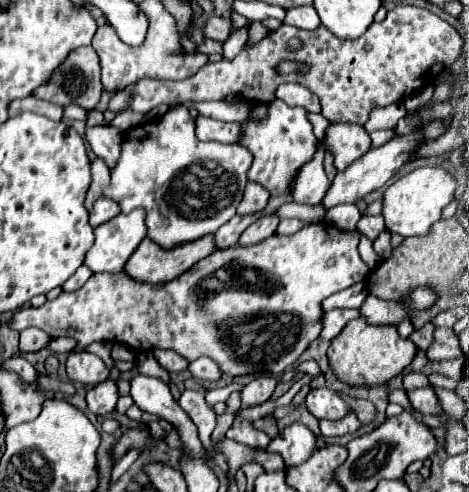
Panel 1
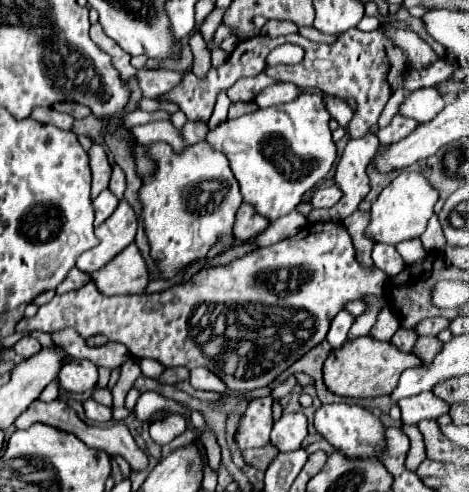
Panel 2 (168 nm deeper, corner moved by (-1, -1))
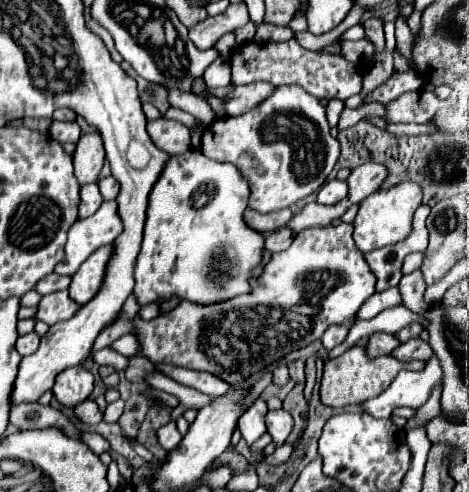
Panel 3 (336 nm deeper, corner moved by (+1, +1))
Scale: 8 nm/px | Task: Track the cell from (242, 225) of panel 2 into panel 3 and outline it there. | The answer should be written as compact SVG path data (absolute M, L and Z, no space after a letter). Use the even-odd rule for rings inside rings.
M289 208L285 210L279 210L279 212L273 212L273 214L261 214L261 212L255 212L255 210L245 210L245 222L249 222L249 226L253 230L259 230L259 232L273 232L273 230L279 230L283 228L289 220L293 218L293 212Z

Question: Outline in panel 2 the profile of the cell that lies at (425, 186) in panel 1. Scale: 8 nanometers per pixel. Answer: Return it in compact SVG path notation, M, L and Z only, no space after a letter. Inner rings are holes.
M401 172L373 202L367 236L373 238L375 242L385 242L391 246L403 240L419 238L427 228L427 220L433 216L437 200L439 200L439 190L421 172Z

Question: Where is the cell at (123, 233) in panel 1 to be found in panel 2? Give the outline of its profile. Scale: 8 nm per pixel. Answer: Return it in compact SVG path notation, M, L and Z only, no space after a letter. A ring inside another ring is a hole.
M123 198L119 202L119 208L111 214L111 218L107 218L101 226L95 228L95 232L97 232L95 236L99 238L99 244L95 248L83 252L83 256L79 256L79 260L77 260L77 266L87 274L101 270L123 248L127 248L131 242L135 242L137 226L139 226L139 222L137 222L135 210Z

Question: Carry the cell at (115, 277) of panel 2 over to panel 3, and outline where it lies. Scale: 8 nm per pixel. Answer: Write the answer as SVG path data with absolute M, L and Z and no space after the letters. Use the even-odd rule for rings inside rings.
M111 244L101 246L71 276L69 296L73 302L85 304L85 302L89 302L89 298L93 298L93 294L97 292L97 286L101 286L101 278L105 276L105 262L107 262L111 250L113 250Z

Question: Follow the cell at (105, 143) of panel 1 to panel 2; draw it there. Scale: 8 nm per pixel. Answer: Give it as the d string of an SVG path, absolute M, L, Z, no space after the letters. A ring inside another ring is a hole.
M113 164L113 178L111 178L109 190L115 196L123 196L123 192L125 192L125 174L123 174L123 170L117 164Z

